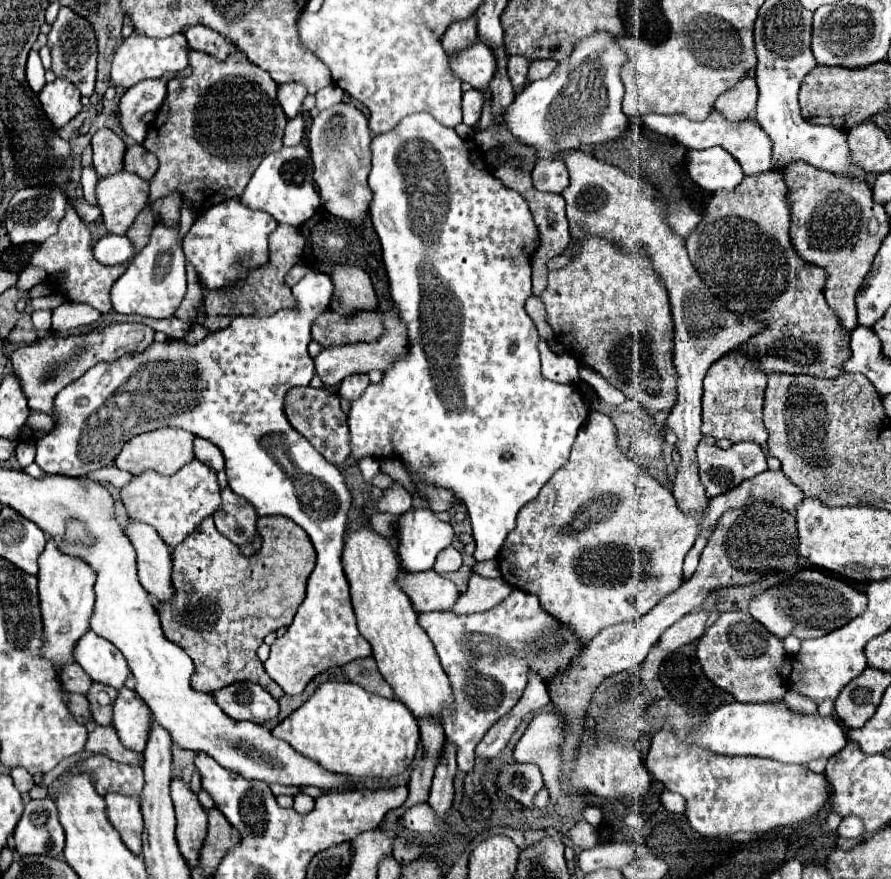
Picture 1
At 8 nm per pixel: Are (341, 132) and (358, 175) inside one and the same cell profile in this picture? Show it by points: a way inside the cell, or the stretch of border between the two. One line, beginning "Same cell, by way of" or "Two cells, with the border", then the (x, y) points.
Same cell, by way of (349, 153)

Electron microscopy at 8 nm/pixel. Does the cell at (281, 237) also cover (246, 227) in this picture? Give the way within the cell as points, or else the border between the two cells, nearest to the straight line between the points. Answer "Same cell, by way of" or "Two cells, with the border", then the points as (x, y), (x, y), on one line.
Two cells, with the border (234, 283), (245, 278), (250, 273), (250, 270), (258, 269), (260, 266), (266, 265), (266, 262), (269, 262), (268, 238), (279, 225)

